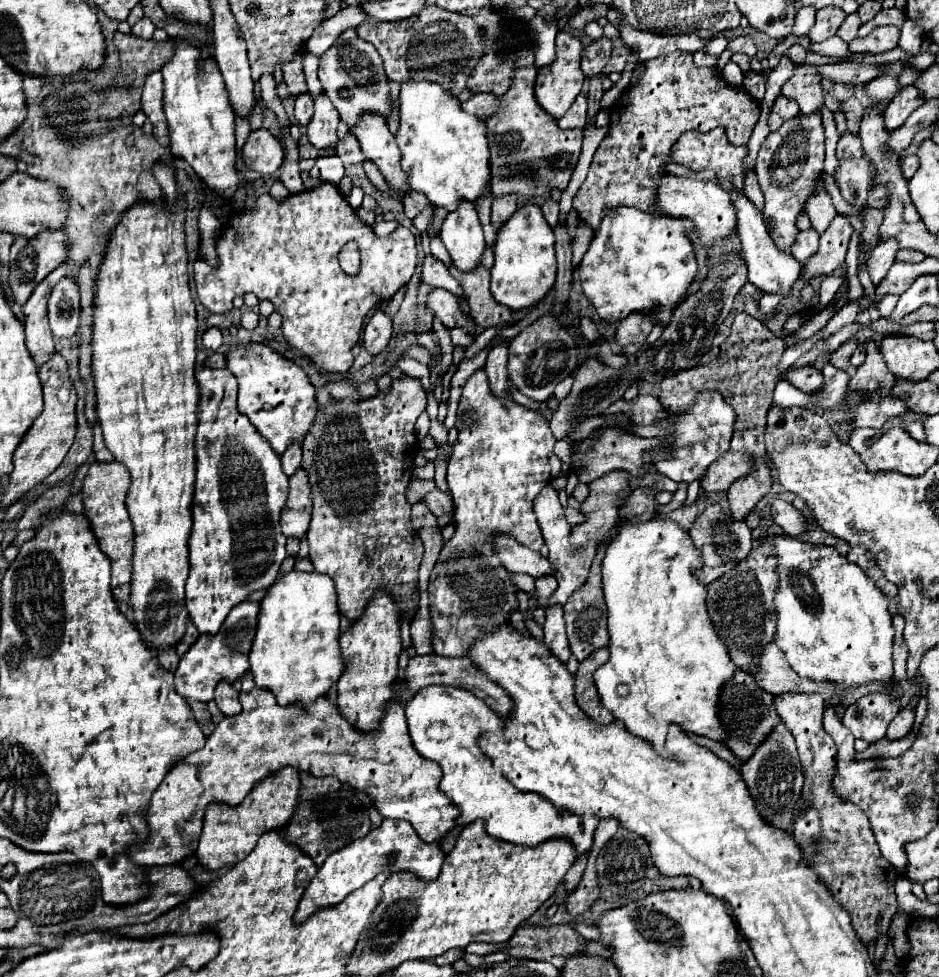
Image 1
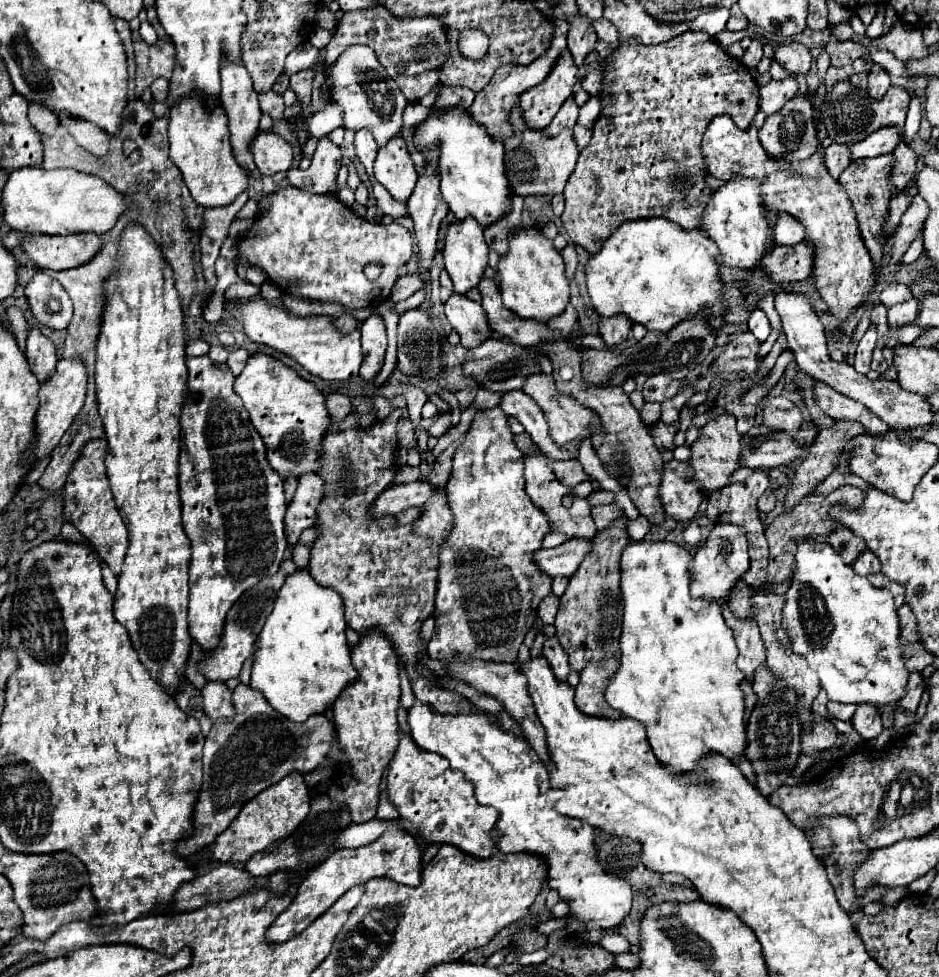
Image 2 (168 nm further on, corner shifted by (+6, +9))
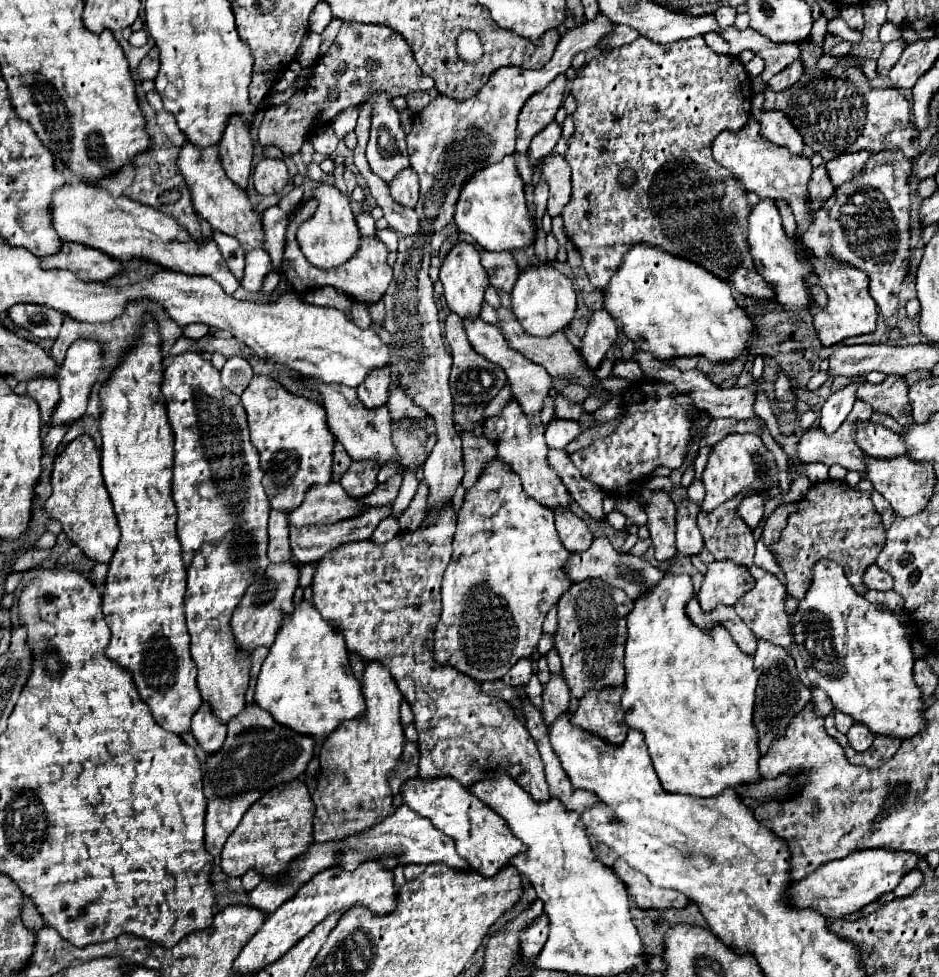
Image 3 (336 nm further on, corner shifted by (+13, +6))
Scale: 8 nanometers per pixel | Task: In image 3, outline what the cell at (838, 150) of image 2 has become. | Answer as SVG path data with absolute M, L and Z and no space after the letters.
M821 164L819 168L813 170L811 180L809 180L809 190L807 190L807 198L811 204L811 210L819 210L823 206L823 202L835 192L835 188L831 188L831 182L827 180L827 172L825 172L825 164Z

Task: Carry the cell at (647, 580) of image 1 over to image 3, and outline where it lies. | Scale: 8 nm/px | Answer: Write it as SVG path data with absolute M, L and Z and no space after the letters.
M687 574L665 578L655 592L635 600L633 612L627 616L629 638L625 648L625 692L621 708L625 722L645 734L645 742L655 766L655 772L669 794L715 796L725 788L739 784L761 782L759 772L759 736L753 726L755 690L759 682L759 668L753 666L753 656L741 652L737 642L725 628L703 632L695 628L685 614L687 598L693 596L693 584Z

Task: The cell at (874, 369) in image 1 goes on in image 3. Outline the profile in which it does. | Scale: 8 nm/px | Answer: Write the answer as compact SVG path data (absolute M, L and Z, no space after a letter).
M785 504L775 508L775 512L765 520L763 524L763 542L767 544L767 548L771 548L779 538L781 538L781 530L785 528L787 516L791 514L791 508L795 508L795 504Z

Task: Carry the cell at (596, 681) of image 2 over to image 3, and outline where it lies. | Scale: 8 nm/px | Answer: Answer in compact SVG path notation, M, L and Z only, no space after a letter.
M623 686L587 692L587 696L579 700L579 708L571 716L571 724L601 740L607 740L613 746L623 744L629 726L625 724L623 710L619 708L621 696Z

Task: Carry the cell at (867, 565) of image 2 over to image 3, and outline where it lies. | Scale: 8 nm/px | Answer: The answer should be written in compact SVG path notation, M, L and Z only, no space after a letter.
M869 566L865 576L863 576L863 582L869 590L893 590L893 580L891 576L887 576L887 572L883 572L879 566Z

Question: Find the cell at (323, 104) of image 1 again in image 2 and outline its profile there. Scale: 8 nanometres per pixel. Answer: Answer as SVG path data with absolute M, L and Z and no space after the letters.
M322 135L316 141L316 151L312 155L312 165L306 171L290 169L288 171L288 185L294 185L294 187L306 189L306 191L314 191L314 193L336 193L336 173L340 169L340 159L342 159L340 147L336 143L332 143L328 135Z

